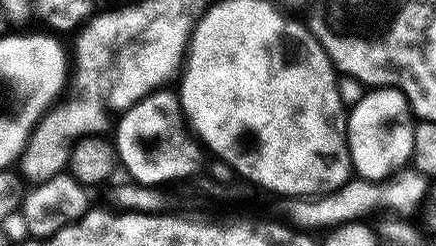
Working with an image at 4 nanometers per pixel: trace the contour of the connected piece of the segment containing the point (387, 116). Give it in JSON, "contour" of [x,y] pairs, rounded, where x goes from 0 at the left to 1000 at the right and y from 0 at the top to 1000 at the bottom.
{"contour":[[[901,354],[844,362],[794,467],[791,565],[812,703],[846,740],[876,740],[927,687],[945,646],[952,508],[947,459],[920,366]]]}

